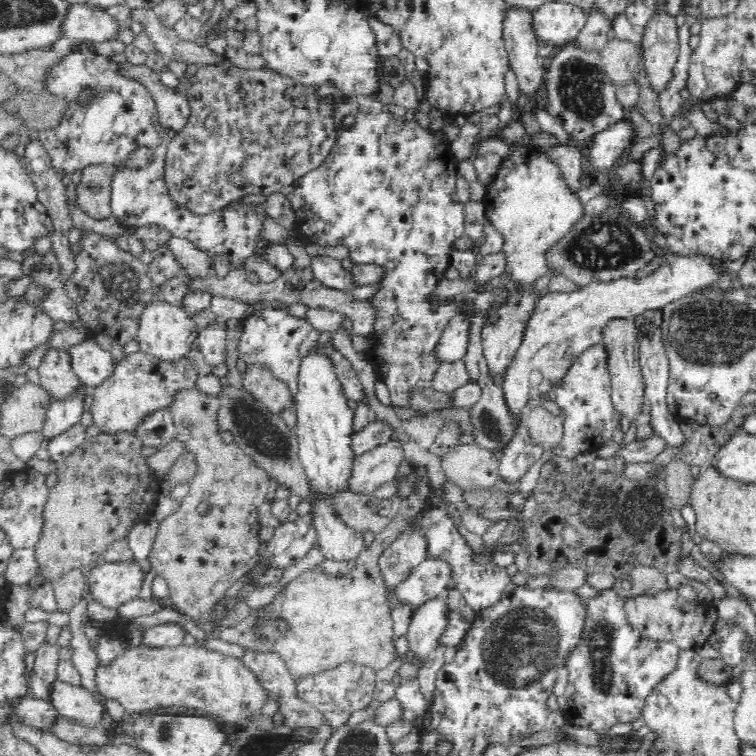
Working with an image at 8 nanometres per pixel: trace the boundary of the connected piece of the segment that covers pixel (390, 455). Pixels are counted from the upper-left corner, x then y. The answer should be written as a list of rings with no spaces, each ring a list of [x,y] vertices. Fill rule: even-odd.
[[[394,438],[386,444],[357,456],[354,466],[352,492],[373,493],[382,485],[393,481],[400,464],[404,462],[404,442]]]

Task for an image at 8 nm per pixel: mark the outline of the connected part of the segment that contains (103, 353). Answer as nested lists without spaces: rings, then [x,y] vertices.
[[[94,338],[68,348],[72,367],[84,388],[91,392],[115,372],[116,363],[110,351],[104,350]]]

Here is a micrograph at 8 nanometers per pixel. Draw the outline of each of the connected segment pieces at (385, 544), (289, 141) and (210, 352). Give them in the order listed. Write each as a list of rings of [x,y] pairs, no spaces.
[[[415,495],[410,496],[401,502],[399,511],[386,530],[375,535],[374,540],[364,548],[348,574],[336,577],[316,570],[303,571],[288,582],[268,605],[256,613],[250,612],[235,627],[218,631],[214,635],[242,647],[276,650],[284,656],[286,666],[295,680],[300,676],[334,671],[345,665],[362,664],[362,667],[372,667],[371,670],[388,666],[395,660],[396,652],[396,632],[390,606],[394,598],[380,570],[380,558],[425,509],[424,502]]]
[[[216,60],[206,66],[200,66],[196,73],[192,86],[187,93],[190,103],[190,124],[170,141],[165,154],[165,165],[163,166],[164,184],[169,197],[182,209],[188,210],[194,215],[211,215],[225,212],[226,206],[247,194],[260,194],[269,197],[278,193],[280,188],[290,186],[298,177],[306,174],[309,170],[316,168],[329,154],[335,143],[335,125],[333,124],[332,105],[330,97],[318,97],[316,88],[304,86],[289,77],[281,76],[274,70],[264,68],[242,69],[234,65],[230,60]]]
[[[218,321],[199,332],[196,348],[204,355],[205,361],[214,367],[226,362],[226,323]]]

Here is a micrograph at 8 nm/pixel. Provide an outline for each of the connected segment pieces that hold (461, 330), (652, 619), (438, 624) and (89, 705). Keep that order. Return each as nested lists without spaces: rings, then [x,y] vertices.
[[[457,314],[444,327],[432,351],[433,361],[438,364],[451,363],[463,358],[466,352],[468,333],[462,322],[463,314]]]
[[[664,589],[654,595],[642,595],[625,601],[624,610],[634,628],[654,641],[672,641],[680,648],[702,648],[702,643],[712,632],[717,611],[710,604],[686,601],[678,594],[678,589]]]
[[[430,599],[413,613],[407,631],[409,648],[419,660],[430,660],[447,630],[445,599]]]
[[[60,677],[51,682],[48,699],[61,716],[76,719],[81,725],[98,724],[101,718],[101,704],[82,686],[74,687]]]

